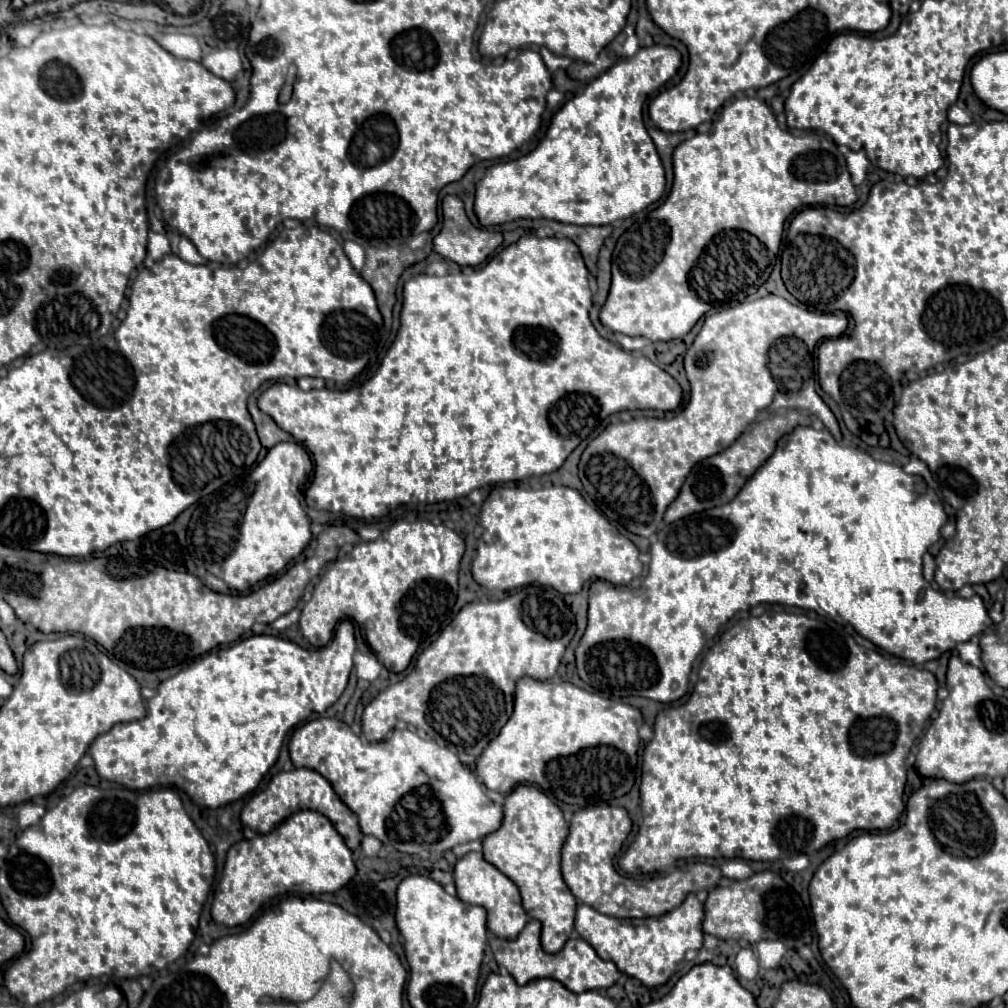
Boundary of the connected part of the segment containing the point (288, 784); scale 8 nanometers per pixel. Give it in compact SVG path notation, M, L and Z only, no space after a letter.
M295 768L291 772L279 772L277 776L271 778L269 786L261 792L257 792L241 810L241 822L243 826L251 828L257 834L267 834L271 832L275 826L279 826L285 818L289 818L291 814L299 812L299 810L315 810L323 816L327 816L333 826L337 826L335 830L343 836L345 844L355 850L361 844L361 830L357 824L357 816L341 802L341 798L335 794L335 790L331 788L331 784L315 770L307 770L307 768Z

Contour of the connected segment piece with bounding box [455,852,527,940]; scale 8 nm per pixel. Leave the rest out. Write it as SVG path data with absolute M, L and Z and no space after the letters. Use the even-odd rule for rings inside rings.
M469 852L463 858L457 860L455 864L455 886L457 886L457 898L483 906L487 910L487 928L499 936L499 938L515 938L527 924L527 912L521 906L521 896L519 888L503 874L499 872L493 864L489 864L483 858L483 852Z

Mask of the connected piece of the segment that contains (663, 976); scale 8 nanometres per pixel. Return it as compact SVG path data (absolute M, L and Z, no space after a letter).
M689 894L685 898L685 902L675 908L673 912L667 912L661 918L651 918L651 920L637 920L637 918L611 918L605 916L601 912L597 912L595 908L587 906L587 904L579 904L577 908L577 916L575 916L575 930L579 932L579 936L589 942L595 952L603 958L603 960L611 960L617 964L619 972L637 978L643 986L647 988L659 988L663 984L667 984L667 980L675 974L677 964L685 958L687 950L699 950L703 948L703 904L697 900L695 894Z

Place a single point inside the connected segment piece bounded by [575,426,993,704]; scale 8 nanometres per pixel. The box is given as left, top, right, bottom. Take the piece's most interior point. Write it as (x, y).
(821, 525)

